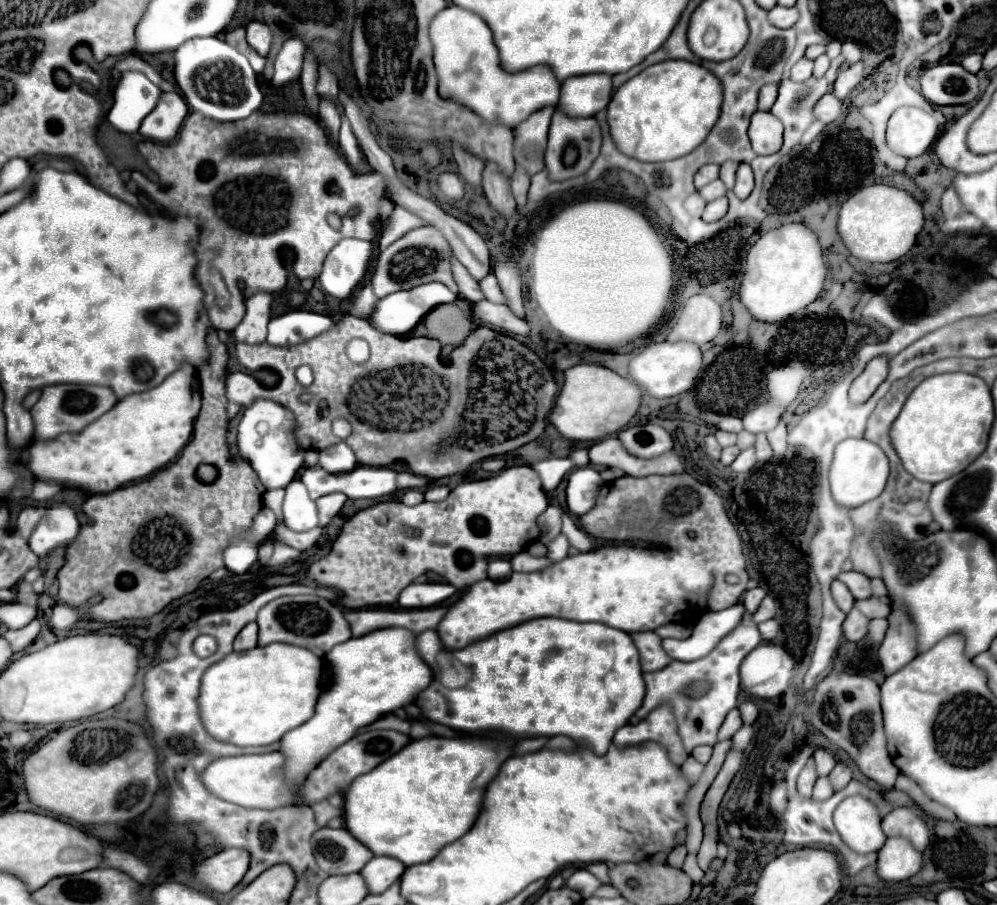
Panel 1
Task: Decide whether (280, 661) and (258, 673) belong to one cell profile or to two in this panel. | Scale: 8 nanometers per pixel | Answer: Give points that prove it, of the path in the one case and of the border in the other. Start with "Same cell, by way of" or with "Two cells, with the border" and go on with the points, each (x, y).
Same cell, by way of (267, 667)

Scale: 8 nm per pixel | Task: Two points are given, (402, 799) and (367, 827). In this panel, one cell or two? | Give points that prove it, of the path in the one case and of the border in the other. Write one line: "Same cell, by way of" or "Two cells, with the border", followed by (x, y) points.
Same cell, by way of (396, 817)

